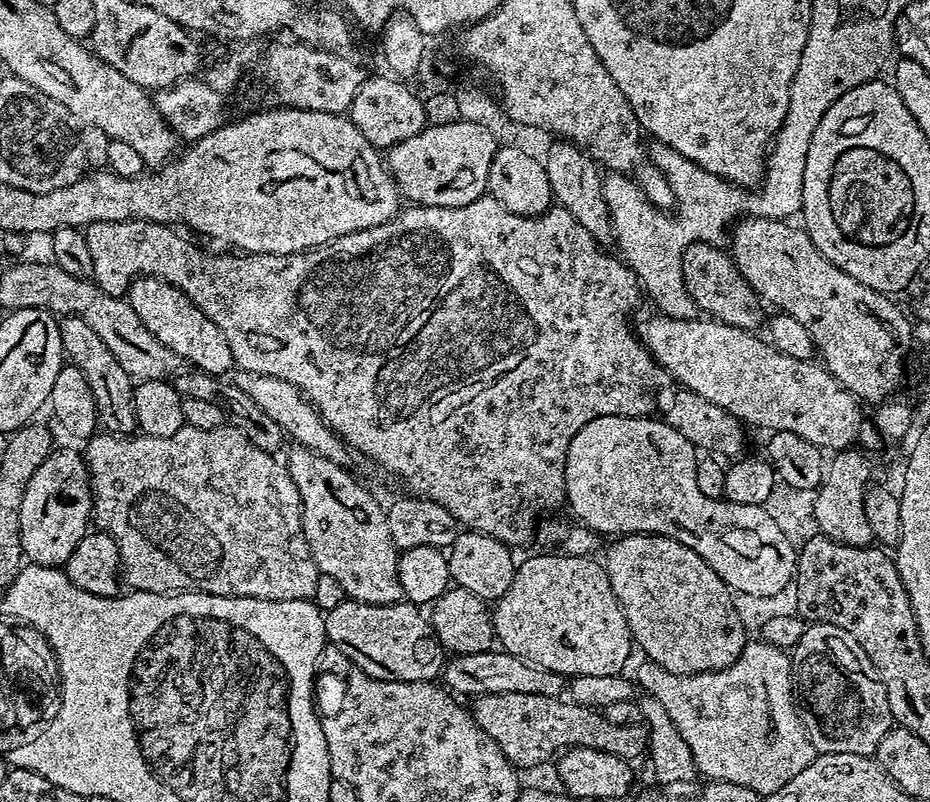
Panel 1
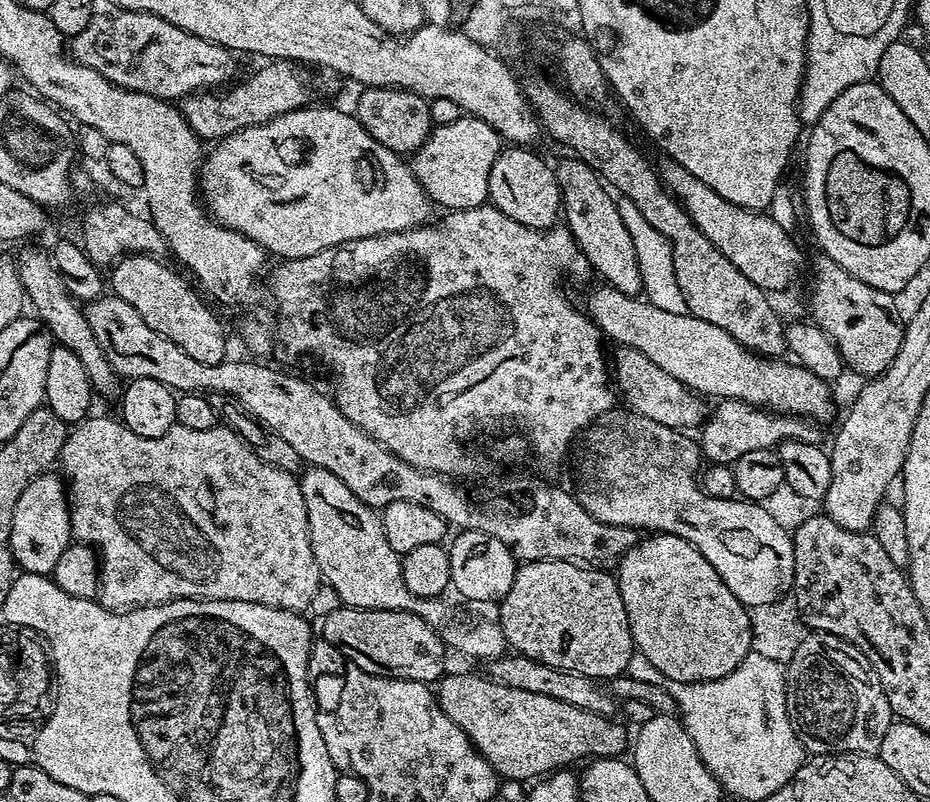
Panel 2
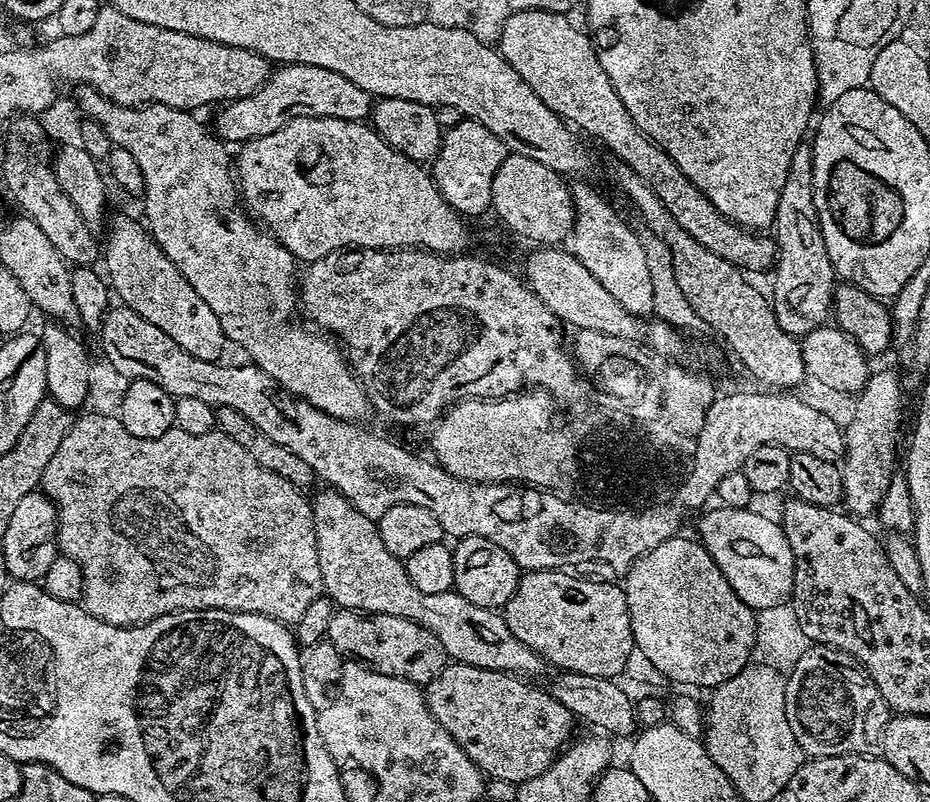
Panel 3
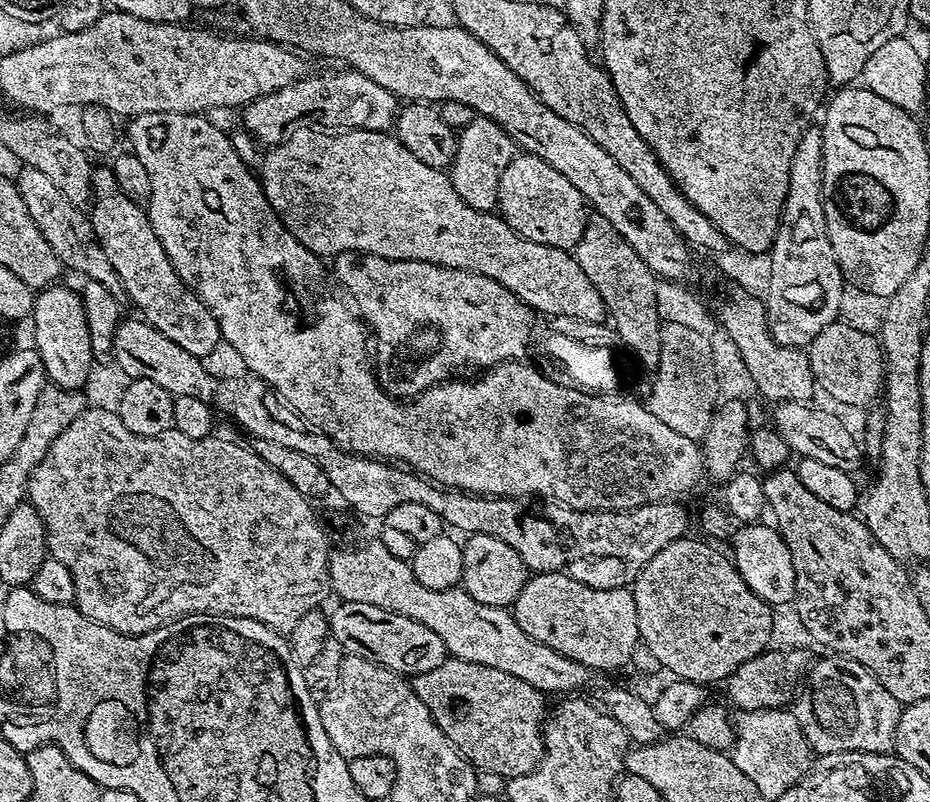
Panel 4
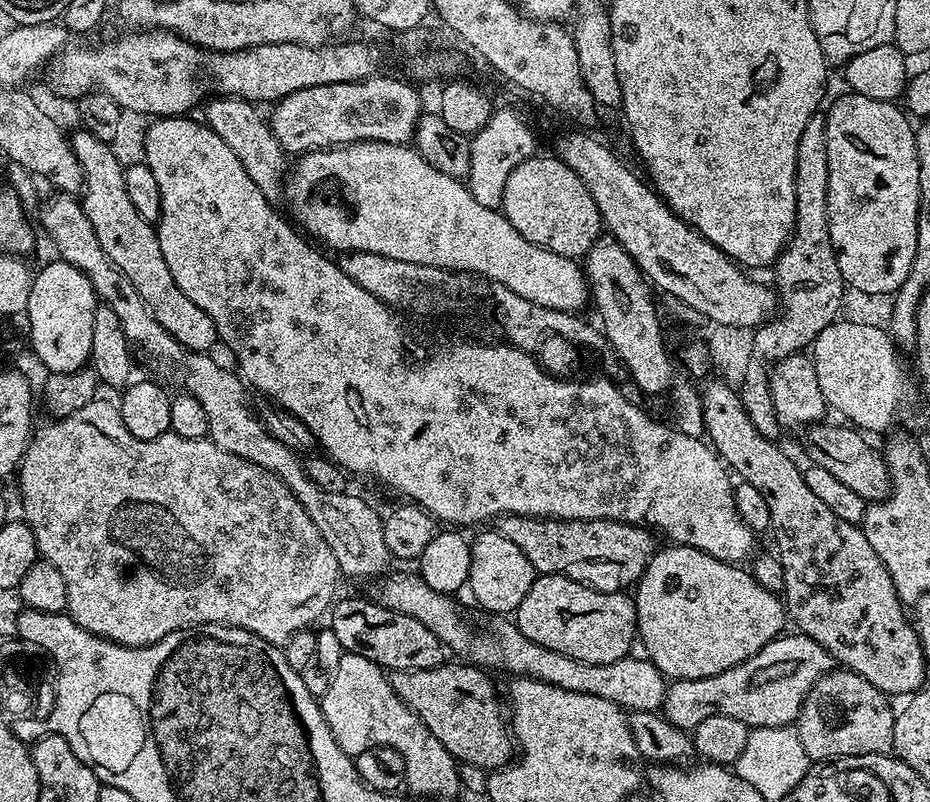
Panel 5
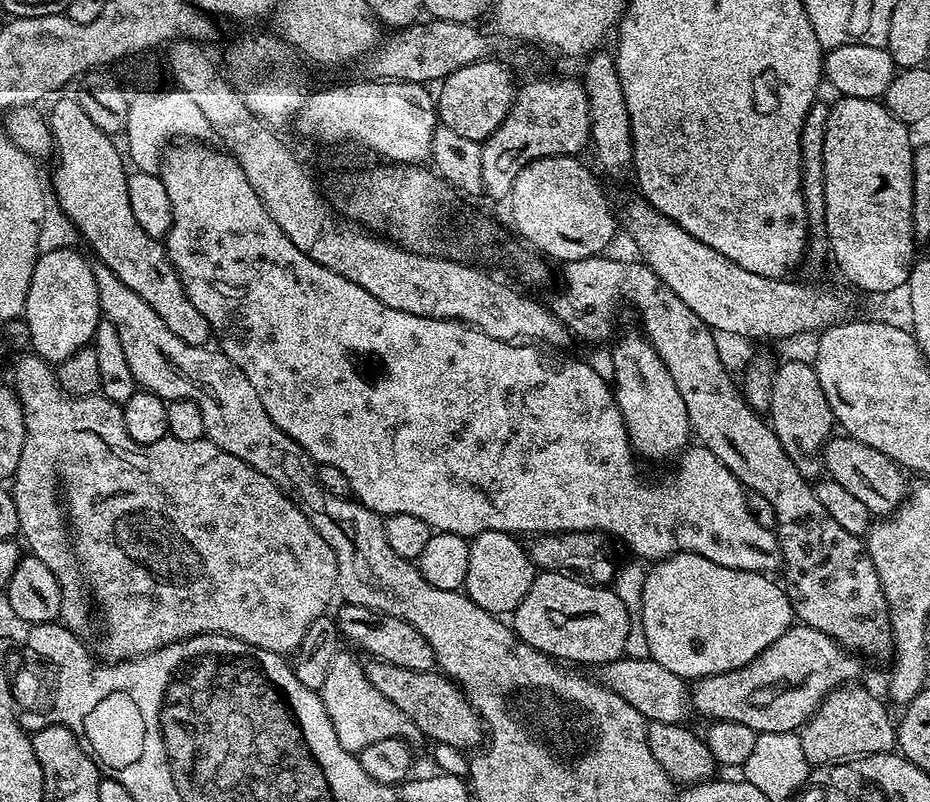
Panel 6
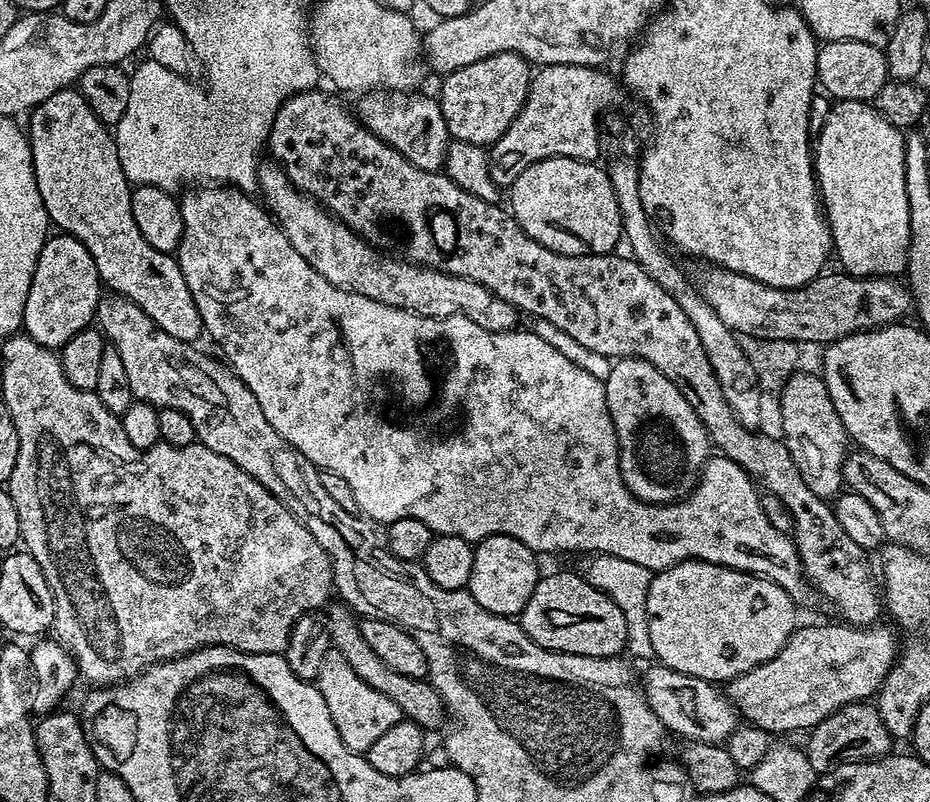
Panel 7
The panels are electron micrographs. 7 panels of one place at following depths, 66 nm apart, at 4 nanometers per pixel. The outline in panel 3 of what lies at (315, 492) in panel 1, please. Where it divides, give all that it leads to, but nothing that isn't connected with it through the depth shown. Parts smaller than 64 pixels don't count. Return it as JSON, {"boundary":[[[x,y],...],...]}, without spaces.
{"boundary":[[[325,487],[323,491],[316,497],[313,495],[310,503],[324,592],[336,603],[337,609],[394,614],[398,618],[406,618],[419,628],[430,630],[430,634],[434,634],[434,638],[438,638],[444,647],[445,653],[461,664],[513,674],[540,672],[546,668],[544,657],[510,634],[510,626],[506,626],[499,611],[474,606],[474,602],[466,602],[466,598],[454,590],[447,595],[422,594],[422,590],[410,582],[404,561],[382,546],[377,521],[366,518],[366,514],[359,512],[333,488]]]}

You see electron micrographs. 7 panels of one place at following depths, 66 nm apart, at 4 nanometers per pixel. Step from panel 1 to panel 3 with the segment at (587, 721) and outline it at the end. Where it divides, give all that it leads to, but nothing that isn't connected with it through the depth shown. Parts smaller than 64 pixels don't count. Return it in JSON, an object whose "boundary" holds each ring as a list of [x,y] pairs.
{"boundary":[[[459,662],[445,663],[442,671],[423,689],[424,700],[428,704],[430,714],[438,718],[438,722],[462,746],[462,750],[480,767],[485,777],[505,780],[511,786],[524,784],[530,778],[538,778],[556,757],[564,751],[573,739],[572,724],[574,717],[558,698],[548,692],[547,687],[539,688],[536,684],[527,684],[527,679],[511,672],[499,672],[482,666],[470,666]]]}

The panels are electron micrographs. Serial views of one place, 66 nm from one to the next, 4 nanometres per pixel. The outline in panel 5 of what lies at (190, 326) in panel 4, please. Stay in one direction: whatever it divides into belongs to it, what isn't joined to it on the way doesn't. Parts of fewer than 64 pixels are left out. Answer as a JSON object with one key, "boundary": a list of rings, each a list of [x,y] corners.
{"boundary":[[[83,130],[71,133],[70,139],[74,154],[84,171],[84,187],[82,189],[84,212],[90,218],[90,226],[94,226],[94,234],[98,234],[98,242],[102,242],[102,250],[106,250],[106,254],[110,254],[110,262],[114,262],[114,266],[118,266],[118,270],[122,270],[122,274],[126,274],[126,278],[130,278],[130,282],[134,282],[142,302],[146,302],[152,317],[183,348],[190,352],[207,353],[212,350],[208,348],[217,347],[218,337],[214,322],[206,313],[198,310],[198,306],[194,306],[194,302],[190,302],[190,298],[186,298],[186,294],[182,294],[182,290],[178,290],[178,286],[174,282],[174,274],[170,274],[170,266],[166,266],[166,258],[162,258],[162,246],[156,237],[155,227],[148,224],[146,218],[142,218],[142,214],[138,214],[138,210],[134,210],[134,202],[130,202],[130,194],[126,194],[125,165],[120,164],[119,158],[112,153],[113,145],[102,142],[98,138],[94,138],[94,134]]]}

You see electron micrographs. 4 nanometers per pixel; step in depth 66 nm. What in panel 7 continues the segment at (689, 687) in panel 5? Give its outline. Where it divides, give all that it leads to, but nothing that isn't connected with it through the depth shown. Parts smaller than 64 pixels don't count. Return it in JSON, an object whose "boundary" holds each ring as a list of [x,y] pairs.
{"boundary":[[[884,622],[871,626],[835,623],[797,627],[774,658],[727,681],[728,699],[753,729],[803,733],[818,727],[839,708],[871,701],[879,692],[886,674],[896,663],[897,633],[891,627],[888,629]]]}

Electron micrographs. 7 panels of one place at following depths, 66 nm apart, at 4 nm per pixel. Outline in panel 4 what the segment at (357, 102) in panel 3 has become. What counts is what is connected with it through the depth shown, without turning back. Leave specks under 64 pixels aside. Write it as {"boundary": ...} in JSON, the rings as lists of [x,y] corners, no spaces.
{"boundary":[[[340,71],[344,72],[324,72],[321,76],[305,74],[299,80],[290,82],[288,86],[282,86],[244,105],[243,131],[261,145],[264,143],[264,146],[279,144],[293,126],[308,121],[332,130],[365,128],[371,132],[387,133],[393,127],[394,117],[398,111],[398,97],[360,72]]]}

